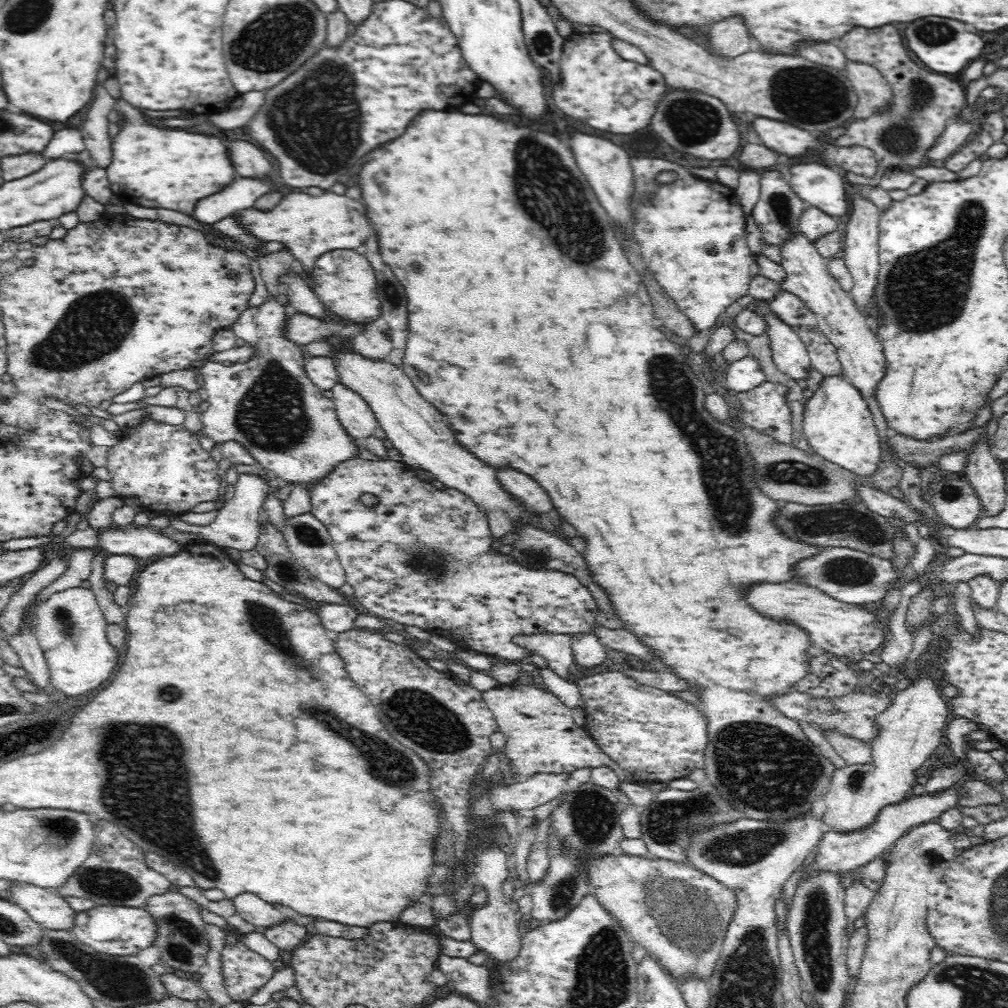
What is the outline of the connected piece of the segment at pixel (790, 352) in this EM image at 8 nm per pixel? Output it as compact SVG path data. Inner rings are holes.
M774 313L766 316L766 335L770 337L773 366L792 380L806 380L811 369L806 345L797 332Z

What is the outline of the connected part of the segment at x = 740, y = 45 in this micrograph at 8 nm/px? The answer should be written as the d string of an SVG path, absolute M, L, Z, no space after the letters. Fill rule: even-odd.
M732 16L716 22L710 30L709 39L713 52L728 56L730 59L754 48L750 46L752 38L746 28L746 22L740 16Z

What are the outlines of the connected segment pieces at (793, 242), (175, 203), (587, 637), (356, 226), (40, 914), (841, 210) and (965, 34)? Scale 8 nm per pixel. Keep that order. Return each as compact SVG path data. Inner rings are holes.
M798 233L781 246L782 261L780 265L786 271L786 278L781 284L786 290L799 296L802 302L815 314L817 329L828 337L837 348L837 357L843 366L843 377L852 387L856 387L860 398L868 400L876 394L879 382L887 371L887 360L883 343L874 332L871 322L852 302L849 293L843 291L838 281L828 271L827 262L818 252L814 243Z
M118 100L114 110L118 110L124 120L120 132L112 138L112 158L110 164L104 166L104 172L109 191L121 202L192 214L200 198L218 192L236 176L226 154L228 147L222 140L184 130L156 128L138 108L124 100Z
M574 633L570 638L572 662L582 668L592 668L606 661L607 649L592 633Z
M322 192L320 196L288 194L274 210L246 210L240 220L244 220L244 228L248 228L248 232L256 238L264 242L284 244L294 259L302 263L306 272L313 268L322 254L329 251L355 250L364 244L362 240L366 240L372 232L364 204L352 200L350 196L334 192Z
M22 883L14 888L14 902L46 929L70 931L74 926L77 912L54 890Z
M796 163L791 165L792 177L790 178L789 185L792 191L807 205L818 208L824 212L825 215L839 218L845 216L848 208L849 199L846 200L846 188L844 188L843 174L836 168L828 167L820 163Z
M928 16L928 18L920 18L912 24L908 24L902 34L913 58L917 60L920 58L924 62L922 65L928 66L934 72L942 72L942 74L960 73L960 70L964 70L972 60L988 56L988 54L984 54L982 38L968 32L966 24L962 24L958 20Z

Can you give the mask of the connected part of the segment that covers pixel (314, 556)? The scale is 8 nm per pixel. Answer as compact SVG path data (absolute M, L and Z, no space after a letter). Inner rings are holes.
M311 512L290 516L281 521L281 534L288 545L288 551L300 566L304 567L320 582L332 588L340 588L346 583L345 570L332 546L328 529Z

